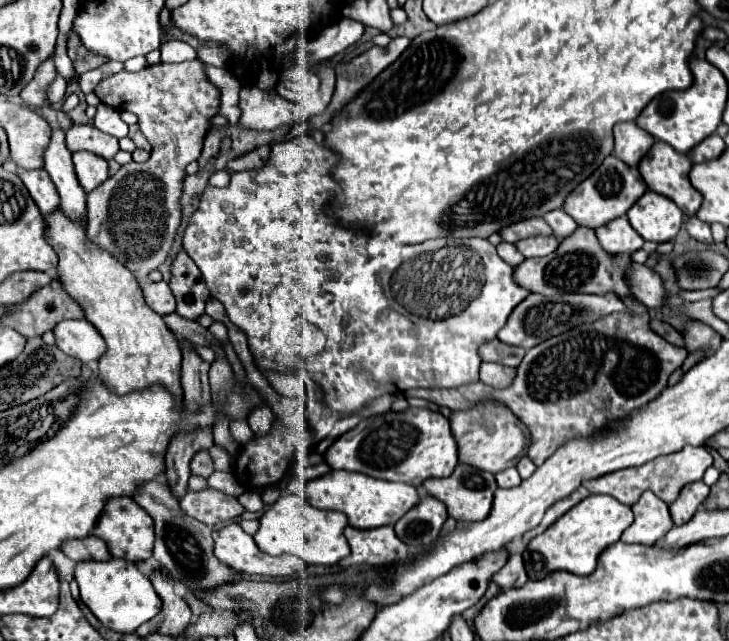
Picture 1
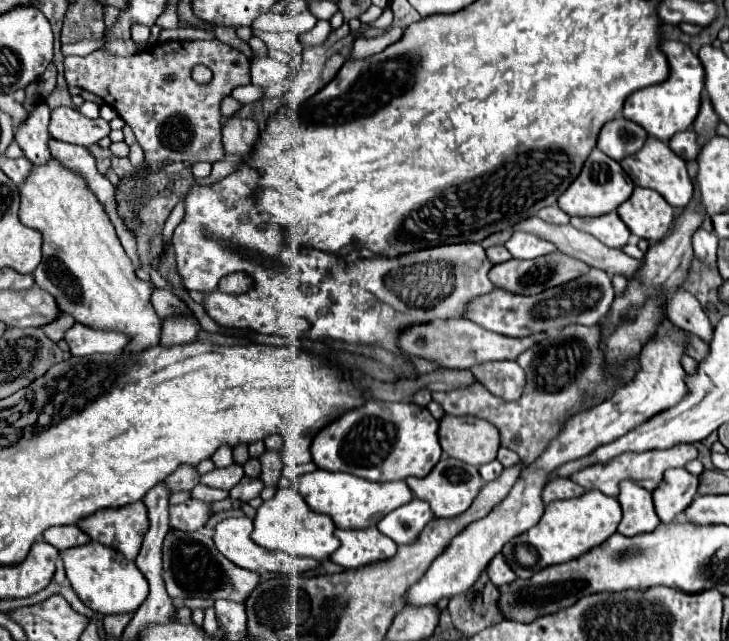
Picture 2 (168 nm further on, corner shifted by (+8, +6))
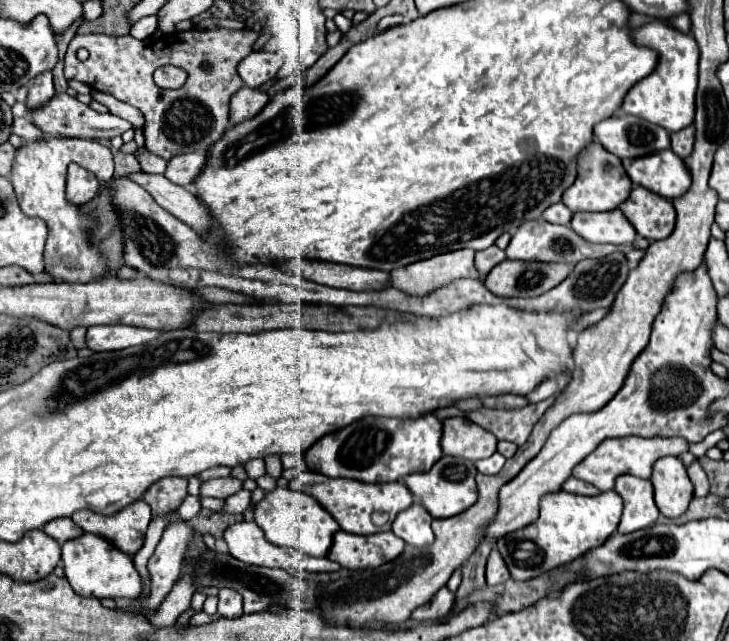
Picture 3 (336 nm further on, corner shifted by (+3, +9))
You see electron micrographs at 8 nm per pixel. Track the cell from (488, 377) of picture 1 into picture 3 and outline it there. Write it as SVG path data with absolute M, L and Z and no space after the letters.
M548 378L548 380L544 380L534 392L530 392L526 398L528 398L530 402L540 402L540 400L544 400L544 398L554 396L558 390L560 390L560 388L558 388L556 380L554 380L554 378Z

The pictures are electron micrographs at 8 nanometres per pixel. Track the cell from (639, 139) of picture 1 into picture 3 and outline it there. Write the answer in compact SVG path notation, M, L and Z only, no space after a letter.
M626 114L598 122L594 136L618 158L640 158L670 148L670 134L664 128Z

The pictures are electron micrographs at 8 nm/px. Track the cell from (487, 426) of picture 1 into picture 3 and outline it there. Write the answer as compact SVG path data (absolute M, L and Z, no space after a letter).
M446 418L442 434L442 450L448 456L468 458L472 462L488 458L496 452L496 436L482 430L468 418Z

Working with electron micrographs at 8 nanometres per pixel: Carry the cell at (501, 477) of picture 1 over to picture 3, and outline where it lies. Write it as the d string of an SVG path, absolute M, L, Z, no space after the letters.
M494 452L490 458L486 458L486 460L478 460L478 462L476 462L476 470L482 472L482 474L498 474L498 472L502 470L504 462L506 462L506 458L504 458L502 454Z

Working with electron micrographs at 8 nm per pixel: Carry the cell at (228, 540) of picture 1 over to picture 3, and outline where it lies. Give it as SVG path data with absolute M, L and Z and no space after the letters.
M238 522L234 526L230 526L226 532L224 532L224 540L228 544L228 550L234 558L238 558L240 562L244 564L252 564L252 566L266 566L266 568L282 568L286 572L292 572L292 574L306 574L306 572L336 572L340 570L340 564L328 560L328 558L314 558L314 556L308 556L304 554L302 550L296 550L296 548L280 548L280 546L274 546L270 544L266 538L264 538L264 532L262 528L258 528L256 522Z

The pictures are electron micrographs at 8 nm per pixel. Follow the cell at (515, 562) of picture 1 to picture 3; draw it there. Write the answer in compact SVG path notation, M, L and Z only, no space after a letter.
M494 546L490 556L488 556L488 564L486 564L486 584L488 586L496 586L496 584L502 584L510 578L510 572L498 552L498 548Z

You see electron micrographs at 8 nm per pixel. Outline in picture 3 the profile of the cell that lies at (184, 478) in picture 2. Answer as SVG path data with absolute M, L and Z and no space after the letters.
M162 478L148 488L148 494L144 494L142 500L152 508L154 516L168 516L186 498L186 488L186 478Z

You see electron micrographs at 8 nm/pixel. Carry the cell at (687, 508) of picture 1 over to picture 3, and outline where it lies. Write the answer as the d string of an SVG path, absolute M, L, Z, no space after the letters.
M676 456L660 458L652 468L650 482L654 484L656 506L664 516L678 518L686 512L692 500L694 486L680 458Z

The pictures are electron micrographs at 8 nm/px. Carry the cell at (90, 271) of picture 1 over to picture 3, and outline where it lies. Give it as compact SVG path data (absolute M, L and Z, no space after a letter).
M46 136L40 142L26 142L16 148L10 182L14 186L22 212L26 216L42 218L48 226L48 242L44 252L46 274L64 282L90 282L104 278L104 258L92 244L88 244L92 220L82 214L80 206L66 202L66 168L70 162L80 164L88 172L96 174L102 182L110 180L114 174L112 152L96 140Z

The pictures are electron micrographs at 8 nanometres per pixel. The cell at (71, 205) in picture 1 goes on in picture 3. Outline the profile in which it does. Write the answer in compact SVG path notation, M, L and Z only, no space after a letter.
M44 72L38 74L36 80L32 82L30 90L28 90L28 98L26 98L26 106L32 110L36 106L46 104L50 98L54 96L54 84L52 84L52 72Z

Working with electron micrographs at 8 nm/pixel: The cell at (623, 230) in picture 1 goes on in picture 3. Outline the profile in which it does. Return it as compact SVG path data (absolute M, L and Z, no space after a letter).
M618 208L612 212L576 212L570 228L594 244L626 244L636 236L634 226Z

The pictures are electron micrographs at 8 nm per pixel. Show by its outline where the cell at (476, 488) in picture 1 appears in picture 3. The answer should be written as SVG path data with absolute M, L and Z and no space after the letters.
M442 456L430 472L422 474L408 474L404 478L404 484L408 490L414 494L414 498L426 506L426 510L432 514L432 518L450 518L456 516L464 510L468 510L476 498L478 498L478 488L476 488L476 466L472 460L464 458L454 458L454 456Z

